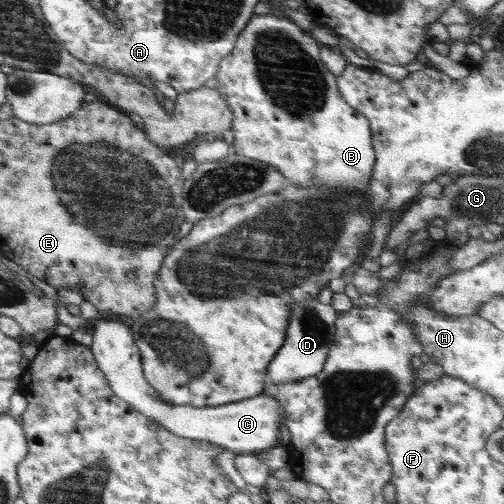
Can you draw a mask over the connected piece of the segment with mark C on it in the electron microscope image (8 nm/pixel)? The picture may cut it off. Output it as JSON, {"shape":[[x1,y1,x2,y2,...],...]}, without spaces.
{"shape":[[97,318,94,326,93,343,90,348,97,357,97,364,105,372,113,391,134,408,146,413,146,417,154,419,164,428,178,437,192,440,204,440,212,444,238,453,258,453,275,448,281,444,279,431,284,426,284,409,276,399,276,385,268,385,269,393,260,393,249,399,231,402,215,407,194,408,190,405,172,406,166,404,154,387,145,379,142,368,141,353,137,341,132,338,130,326,120,319]]}

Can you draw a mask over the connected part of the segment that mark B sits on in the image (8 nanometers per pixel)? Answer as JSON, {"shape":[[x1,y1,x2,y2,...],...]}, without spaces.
{"shape":[[254,14,247,26,238,34,236,44,232,52,228,56,220,59,220,67,216,71,216,82,219,80,216,91,224,98,224,102,228,104,228,108,232,110,232,130,234,134,234,142,232,142,232,151,260,160,266,165,276,167,284,177,288,178,289,184,296,187,313,187,314,185,324,185,330,187,338,187,343,190,345,195,358,194,364,195,364,191,370,185,370,177,372,177,373,168,376,160,374,147,372,146,372,134,368,119,355,108,352,108,340,95,337,86,337,76,328,70,324,61,320,58,320,49,322,44,317,42,311,34,300,29,286,17,280,14,256,15]]}

